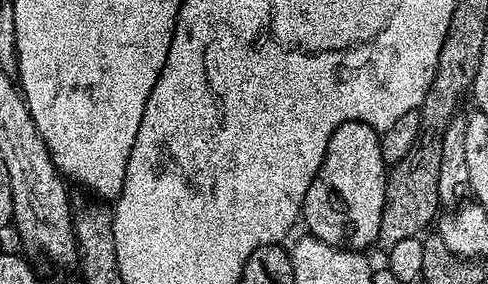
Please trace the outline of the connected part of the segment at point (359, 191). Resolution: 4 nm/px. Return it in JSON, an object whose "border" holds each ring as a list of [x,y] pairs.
{"border":[[[343,122],[338,128],[334,128],[334,132],[328,141],[326,148],[326,156],[322,160],[322,164],[318,168],[318,172],[314,176],[314,180],[310,184],[310,188],[306,192],[306,200],[302,211],[302,222],[308,225],[307,233],[313,238],[322,240],[331,246],[338,246],[342,250],[355,250],[357,252],[367,251],[367,246],[370,247],[375,243],[378,236],[378,228],[382,224],[382,206],[386,200],[386,184],[388,183],[389,167],[386,165],[382,156],[382,148],[380,147],[380,134],[374,128],[367,126],[365,122]]]}

